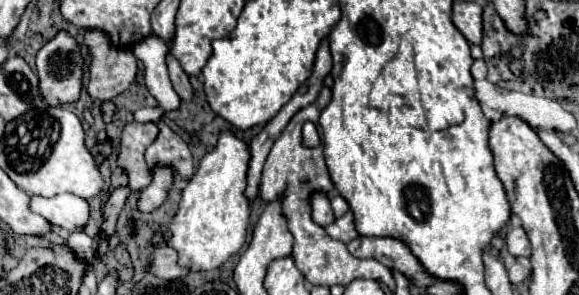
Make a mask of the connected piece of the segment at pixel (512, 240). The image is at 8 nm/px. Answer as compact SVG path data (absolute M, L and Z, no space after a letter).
M518 225L518 227L512 227L506 235L506 245L508 245L508 251L518 257L518 255L524 255L524 257L530 257L532 249L530 249L530 241L526 237L526 231Z

